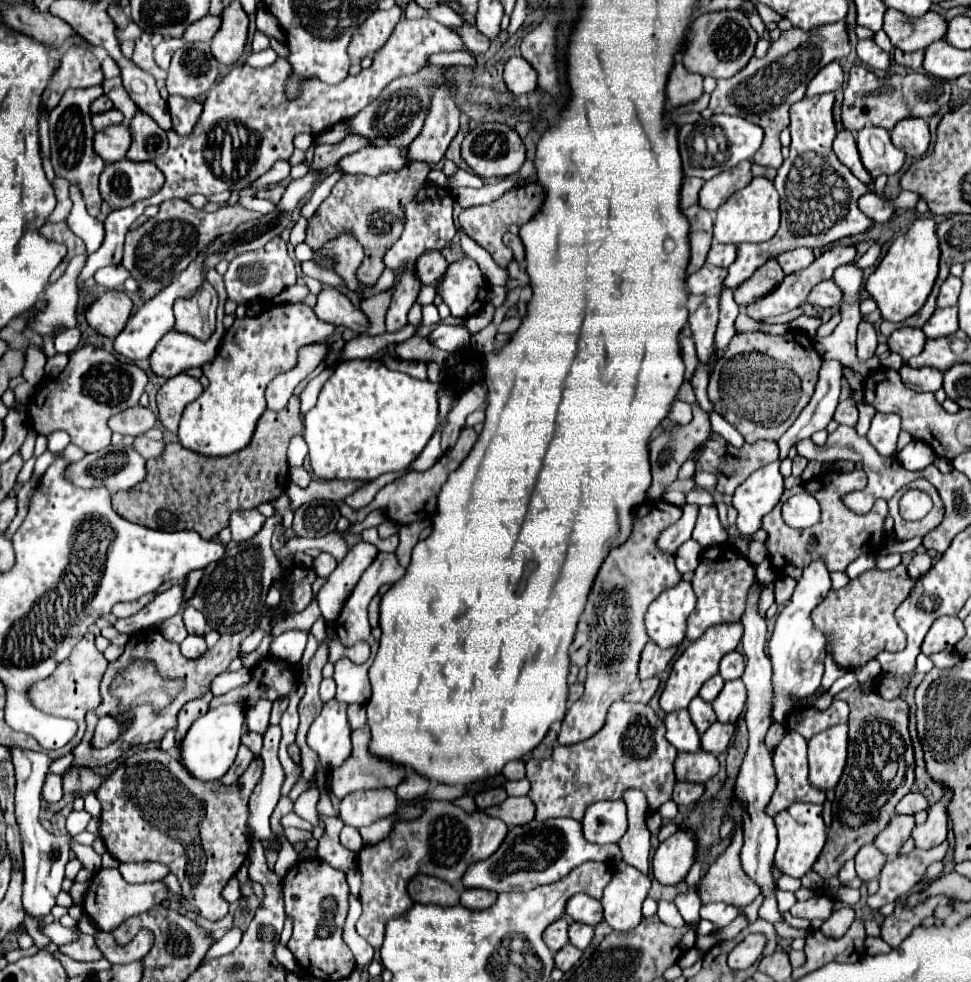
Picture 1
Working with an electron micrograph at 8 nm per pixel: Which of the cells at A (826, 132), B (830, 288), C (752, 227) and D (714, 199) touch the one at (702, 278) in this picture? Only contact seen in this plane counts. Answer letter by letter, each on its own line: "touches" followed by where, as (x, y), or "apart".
A: touches (723, 280)
B: apart
C: apart
D: apart

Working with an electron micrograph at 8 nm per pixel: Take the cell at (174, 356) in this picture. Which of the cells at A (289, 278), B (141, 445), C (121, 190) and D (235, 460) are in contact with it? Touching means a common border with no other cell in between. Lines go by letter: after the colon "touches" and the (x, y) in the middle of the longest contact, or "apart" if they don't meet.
A: touches (224, 287)
B: apart
C: apart
D: apart

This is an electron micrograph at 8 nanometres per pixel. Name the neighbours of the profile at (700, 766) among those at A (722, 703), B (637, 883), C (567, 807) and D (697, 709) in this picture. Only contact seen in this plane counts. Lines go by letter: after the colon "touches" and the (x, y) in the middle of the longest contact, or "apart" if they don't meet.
A: apart
B: apart
C: touches (673, 767)
D: apart

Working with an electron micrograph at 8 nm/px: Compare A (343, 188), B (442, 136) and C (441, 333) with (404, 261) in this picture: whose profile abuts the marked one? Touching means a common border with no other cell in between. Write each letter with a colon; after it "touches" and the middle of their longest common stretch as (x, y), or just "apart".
A: touches (403, 223)
B: apart
C: apart

